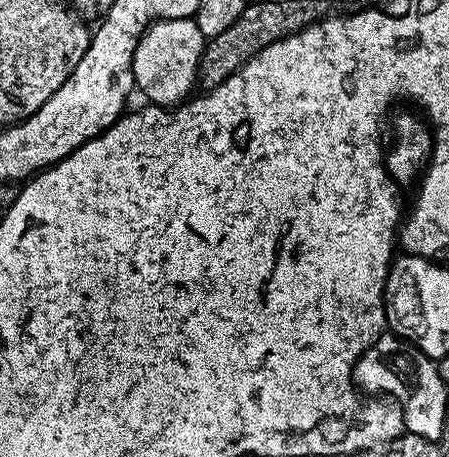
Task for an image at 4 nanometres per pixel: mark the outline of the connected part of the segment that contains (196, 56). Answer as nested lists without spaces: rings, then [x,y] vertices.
[[[181,17],[155,21],[138,40],[134,52],[134,83],[137,92],[142,92],[147,97],[147,102],[163,107],[183,104],[195,92],[194,85],[196,89],[199,84],[198,64],[202,61],[207,40],[200,31],[197,20]]]

